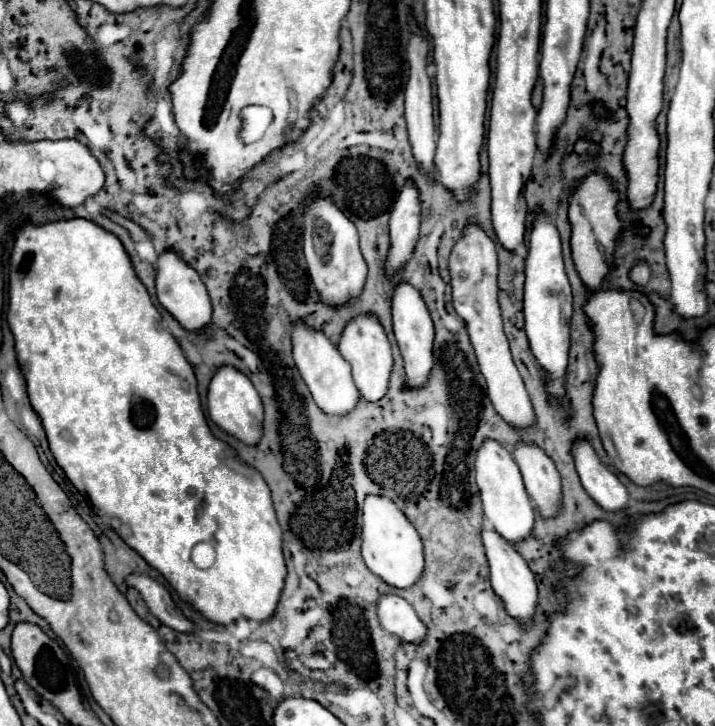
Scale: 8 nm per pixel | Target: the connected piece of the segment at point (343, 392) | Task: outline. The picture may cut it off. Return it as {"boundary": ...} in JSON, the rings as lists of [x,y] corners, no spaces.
{"boundary":[[[296,325],[292,333],[292,345],[294,345],[294,361],[298,365],[298,371],[302,379],[306,381],[316,405],[330,417],[344,417],[348,415],[360,401],[360,393],[352,381],[350,365],[340,355],[338,347],[330,343],[330,339],[324,333],[318,333],[314,329],[306,329],[306,325]]]}

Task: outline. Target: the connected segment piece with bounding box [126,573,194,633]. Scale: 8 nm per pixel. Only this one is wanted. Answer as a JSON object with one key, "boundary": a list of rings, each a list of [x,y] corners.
{"boundary":[[[140,573],[128,575],[126,585],[134,587],[140,593],[146,607],[150,609],[150,613],[156,619],[160,619],[160,623],[172,627],[174,631],[182,631],[182,633],[194,631],[194,625],[182,615],[182,611],[178,607],[174,607],[174,601],[164,585],[160,585],[152,577],[140,575]]]}

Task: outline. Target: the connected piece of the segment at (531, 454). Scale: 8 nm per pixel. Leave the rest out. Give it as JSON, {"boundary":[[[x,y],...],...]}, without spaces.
{"boundary":[[[518,443],[512,447],[512,455],[524,477],[526,491],[536,507],[536,513],[544,519],[552,519],[562,511],[562,485],[560,475],[536,445]]]}

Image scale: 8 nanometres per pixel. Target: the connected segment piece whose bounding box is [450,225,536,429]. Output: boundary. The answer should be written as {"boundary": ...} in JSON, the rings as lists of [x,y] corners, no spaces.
{"boundary":[[[470,225],[464,229],[462,241],[454,245],[450,255],[450,277],[454,309],[466,321],[472,347],[478,357],[480,371],[488,383],[488,395],[494,403],[496,413],[514,429],[530,429],[536,425],[536,415],[530,403],[530,395],[524,381],[512,361],[508,339],[502,329],[502,317],[498,307],[498,259],[492,239],[484,233],[480,225]]]}

